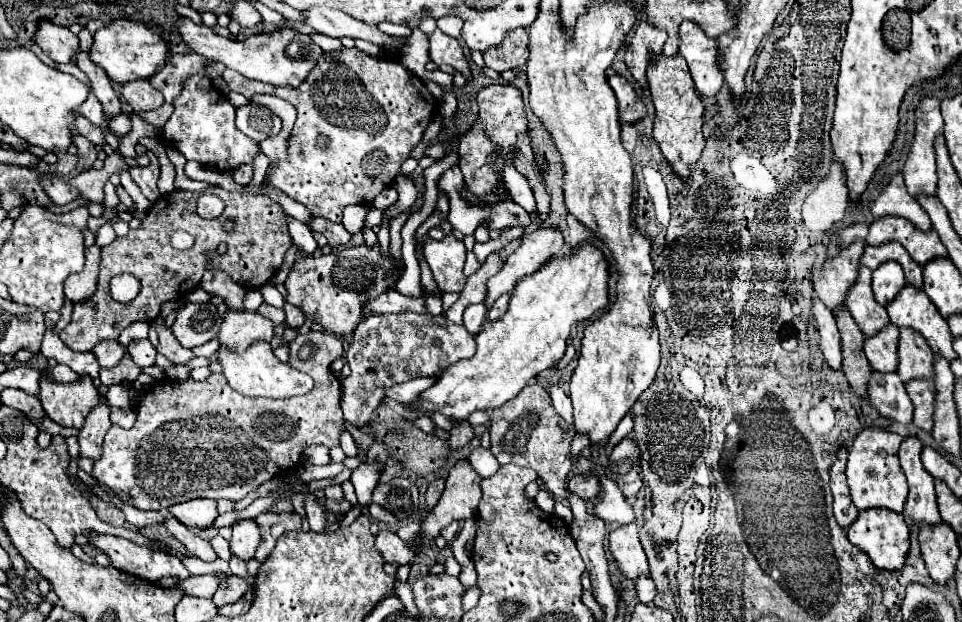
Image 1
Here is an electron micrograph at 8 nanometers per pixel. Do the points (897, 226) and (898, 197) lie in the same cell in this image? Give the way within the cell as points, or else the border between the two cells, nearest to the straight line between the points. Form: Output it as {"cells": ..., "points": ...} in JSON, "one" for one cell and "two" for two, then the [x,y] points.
{"cells":"two","points":[[875,219],[886,217],[887,215],[896,215],[908,219],[911,223],[915,224],[915,227],[923,231],[928,231],[932,228]]}

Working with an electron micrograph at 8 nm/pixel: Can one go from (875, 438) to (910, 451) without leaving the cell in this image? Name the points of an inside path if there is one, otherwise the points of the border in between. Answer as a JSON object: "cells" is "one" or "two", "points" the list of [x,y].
{"cells":"two","points":[[903,513],[906,498],[908,495],[908,483],[900,464],[898,452],[904,437]]}

